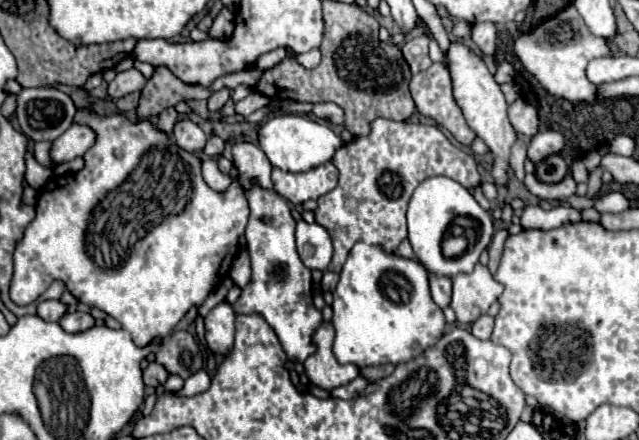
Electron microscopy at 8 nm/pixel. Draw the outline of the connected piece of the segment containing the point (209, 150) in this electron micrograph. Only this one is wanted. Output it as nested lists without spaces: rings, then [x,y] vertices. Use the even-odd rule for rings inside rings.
[[[211,137],[211,139],[207,141],[207,145],[205,145],[203,153],[205,153],[205,155],[209,155],[209,157],[219,157],[219,155],[223,153],[223,147],[225,147],[223,139],[219,139],[219,137]]]

